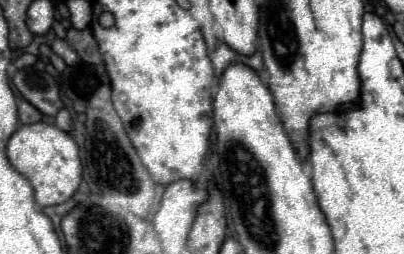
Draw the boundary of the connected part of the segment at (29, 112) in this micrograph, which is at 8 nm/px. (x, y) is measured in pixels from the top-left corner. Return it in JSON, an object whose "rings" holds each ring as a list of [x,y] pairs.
{"rings":[[[21,100],[19,102],[19,122],[21,124],[33,124],[39,120],[41,120],[41,112],[35,106],[27,104],[27,100]]]}

